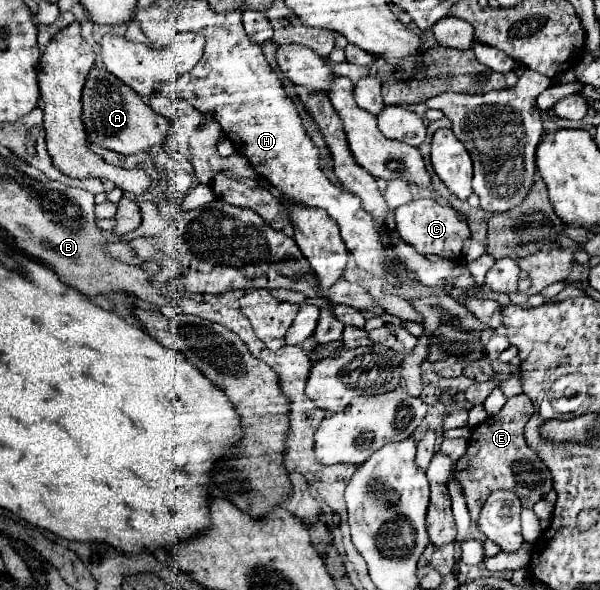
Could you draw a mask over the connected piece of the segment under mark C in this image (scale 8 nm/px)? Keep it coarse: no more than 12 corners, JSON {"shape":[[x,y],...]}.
{"shape":[[434,199],[396,209],[398,235],[422,255],[456,259],[470,229]]}

